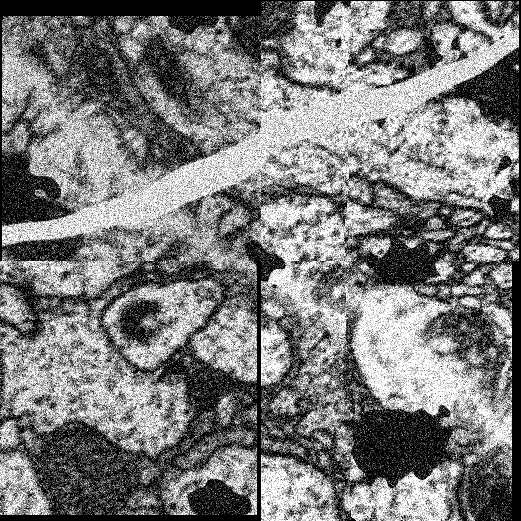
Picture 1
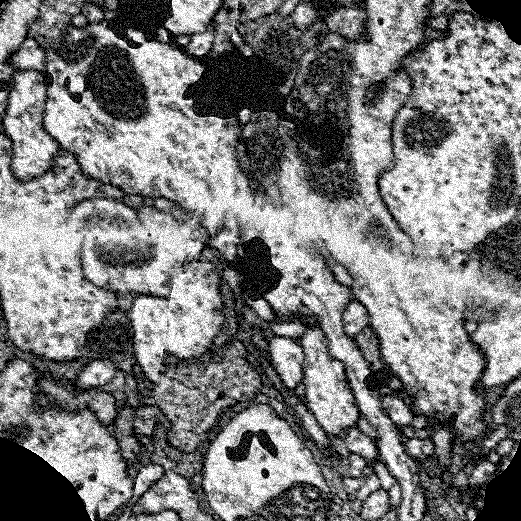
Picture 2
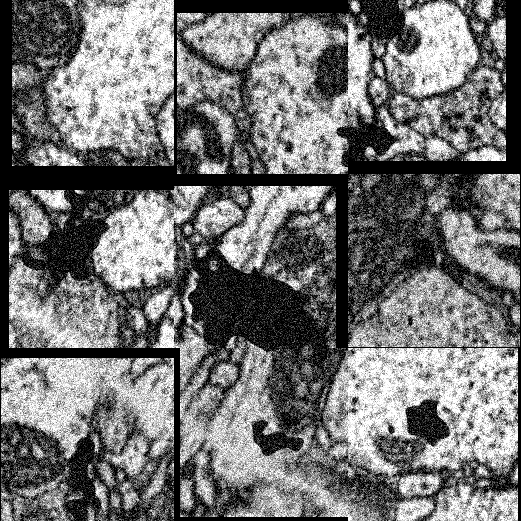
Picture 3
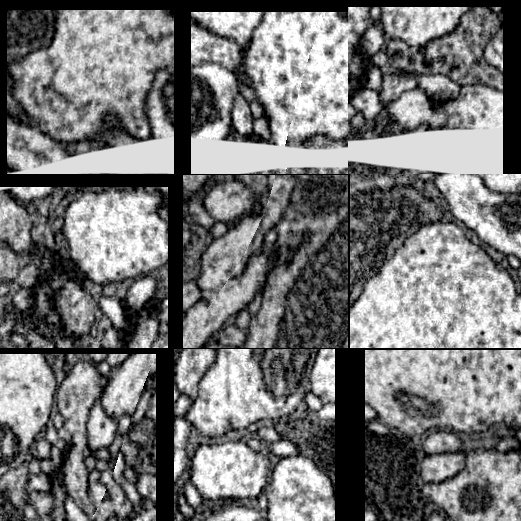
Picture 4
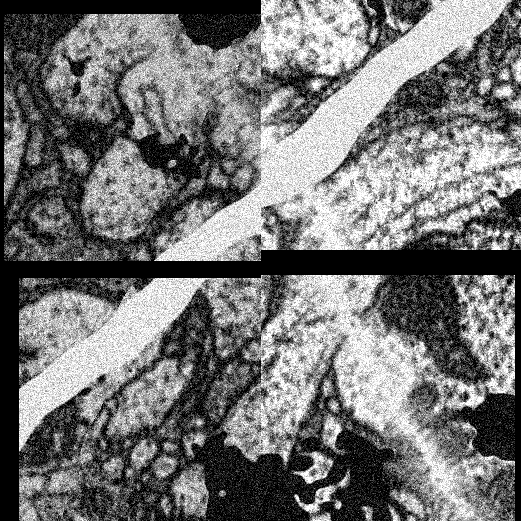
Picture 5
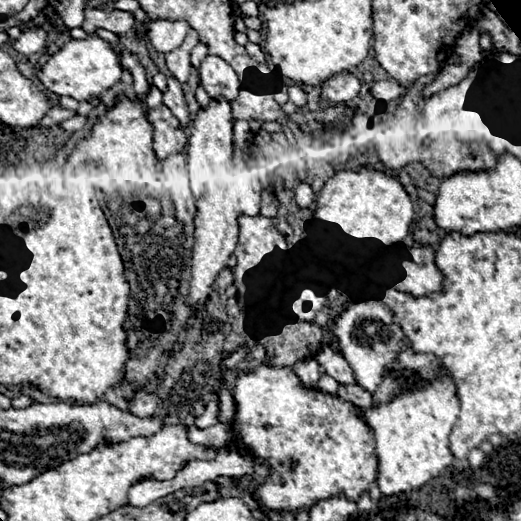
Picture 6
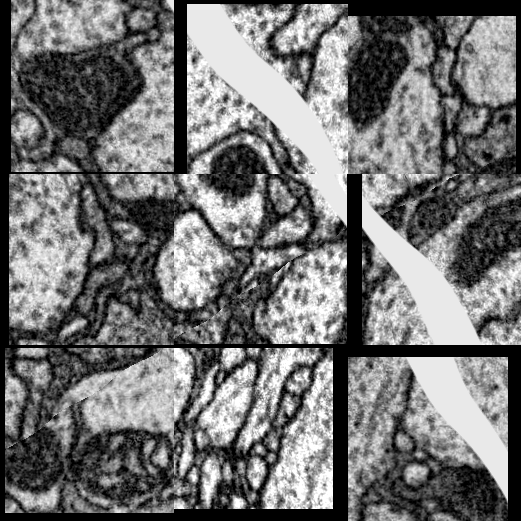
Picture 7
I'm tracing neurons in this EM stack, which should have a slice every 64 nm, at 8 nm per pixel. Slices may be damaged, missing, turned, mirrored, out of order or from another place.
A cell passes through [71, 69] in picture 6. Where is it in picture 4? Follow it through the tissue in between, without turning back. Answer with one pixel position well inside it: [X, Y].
[221, 470]

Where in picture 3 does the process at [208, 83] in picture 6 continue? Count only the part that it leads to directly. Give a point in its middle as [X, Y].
[135, 457]

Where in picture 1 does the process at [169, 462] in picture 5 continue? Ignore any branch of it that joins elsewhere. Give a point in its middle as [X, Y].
[499, 229]

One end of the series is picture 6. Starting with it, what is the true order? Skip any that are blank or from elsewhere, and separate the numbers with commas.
6, 4, 3, 2, 7, 1, 5

